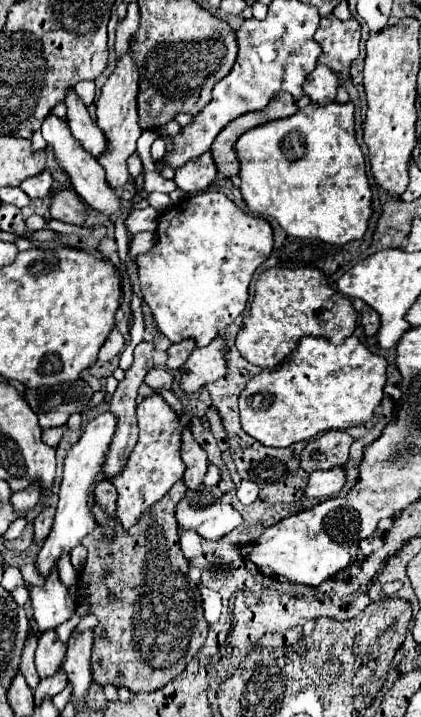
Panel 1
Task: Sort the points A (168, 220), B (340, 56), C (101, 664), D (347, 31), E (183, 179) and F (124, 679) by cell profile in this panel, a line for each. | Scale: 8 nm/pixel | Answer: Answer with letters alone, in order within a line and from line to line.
A
B D
C F
E

